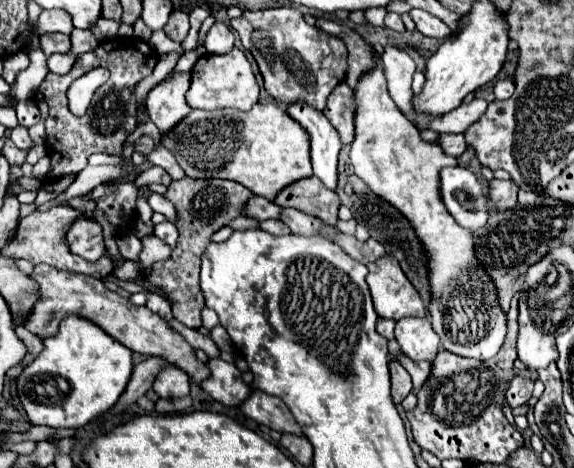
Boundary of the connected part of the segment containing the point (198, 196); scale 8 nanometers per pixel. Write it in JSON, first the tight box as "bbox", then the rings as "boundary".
{"bbox":[144,176,252,328],"boundary":[[[184,176],[182,180],[172,180],[168,190],[164,192],[164,198],[168,198],[178,210],[176,228],[180,232],[180,238],[178,238],[178,246],[172,250],[172,256],[166,262],[152,264],[152,270],[144,280],[146,282],[150,280],[150,284],[160,286],[172,298],[174,318],[190,328],[202,326],[200,310],[204,308],[204,296],[198,280],[200,256],[210,244],[210,236],[216,230],[226,226],[230,220],[242,216],[244,202],[250,196],[252,194],[242,184],[232,180],[220,180],[220,178],[202,180],[202,178],[188,178],[188,176]]]}

